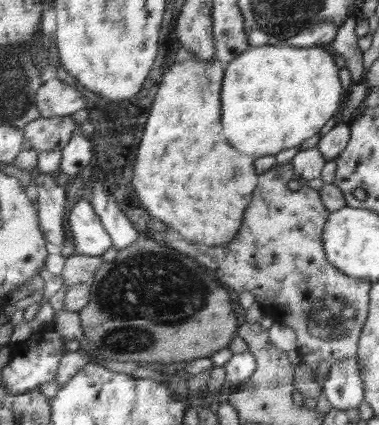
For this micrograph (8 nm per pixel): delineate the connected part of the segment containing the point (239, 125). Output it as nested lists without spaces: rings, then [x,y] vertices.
[[[281,43],[278,45],[250,47],[247,51],[241,53],[236,60],[228,64],[229,73],[225,73],[225,137],[229,137],[229,141],[233,141],[233,145],[237,145],[237,149],[241,149],[241,153],[245,153],[245,155],[255,155],[255,157],[276,155],[279,151],[283,151],[283,149],[297,147],[306,139],[313,137],[329,121],[329,117],[333,117],[333,113],[337,111],[337,107],[341,103],[343,89],[341,89],[341,81],[339,81],[339,69],[333,63],[333,57],[327,51],[323,51],[322,46],[289,47],[289,45]]]

